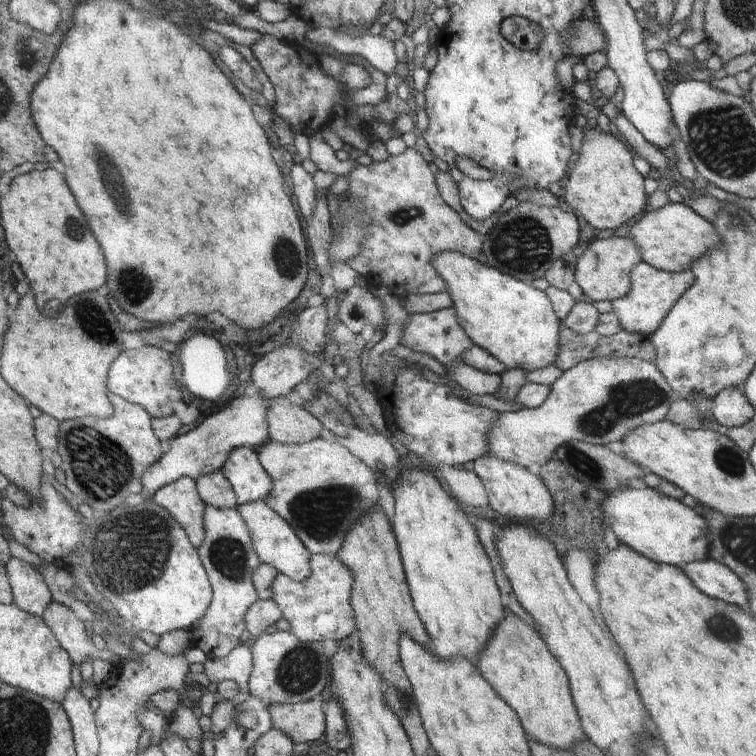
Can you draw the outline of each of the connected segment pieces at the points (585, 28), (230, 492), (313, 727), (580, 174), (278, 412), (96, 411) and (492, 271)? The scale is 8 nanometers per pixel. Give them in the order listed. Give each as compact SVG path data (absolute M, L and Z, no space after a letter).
M581 20L575 23L567 31L567 43L571 48L571 55L589 55L595 52L604 51L607 48L607 40L600 24Z
M221 470L198 476L195 483L196 491L205 505L219 509L235 509L239 504L233 485Z
M321 700L268 705L272 726L289 735L294 744L312 742L325 733L325 714Z
M592 126L592 134L587 128L582 141L582 148L575 161L574 170L570 173L570 180L566 183L564 200L583 219L594 228L618 229L619 226L636 218L646 206L646 192L644 192L644 178L638 174L633 165L634 156L628 146L614 138L612 134L604 134Z
M288 398L267 399L269 438L284 444L304 444L320 437L322 424L304 407L290 404Z
M90 291L82 296L74 295L64 314L48 318L40 312L36 298L30 293L22 298L10 320L2 354L2 372L12 388L18 388L31 405L58 420L112 416L113 403L108 395L107 378L112 360L122 352L118 340L122 328L104 296Z
M454 251L438 253L433 256L433 267L445 280L448 294L457 312L457 319L476 346L492 353L508 369L520 367L526 372L544 368L557 359L560 322L556 318L557 314L554 314L555 310L552 310L553 302L548 300L549 295L546 292L488 264L481 264L464 253Z

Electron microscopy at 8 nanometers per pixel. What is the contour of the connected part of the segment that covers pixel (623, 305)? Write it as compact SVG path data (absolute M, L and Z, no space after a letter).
M646 262L638 263L631 271L631 291L624 299L612 301L612 312L619 318L621 328L631 333L652 335L662 320L669 314L678 299L695 283L695 276L691 270L682 272L663 271Z

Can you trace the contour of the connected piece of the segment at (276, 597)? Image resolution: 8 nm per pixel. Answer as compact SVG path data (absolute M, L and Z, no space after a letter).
M313 554L310 555L310 568L312 569L309 578L302 582L294 582L289 576L278 573L273 578L271 586L271 598L279 607L283 618L290 624L290 632L302 642L323 643L324 640L342 640L350 636L357 628L356 613L353 611L350 602L350 595L353 590L353 573L336 556Z

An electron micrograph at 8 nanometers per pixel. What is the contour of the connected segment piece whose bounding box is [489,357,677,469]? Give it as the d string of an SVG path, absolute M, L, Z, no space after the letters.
M600 357L586 359L563 371L562 376L551 386L548 398L538 408L498 413L499 418L489 433L492 456L514 461L527 469L532 465L546 464L556 456L557 449L572 441L591 445L606 445L622 440L637 426L663 421L668 416L677 396L665 379L661 369L653 362L640 358Z

